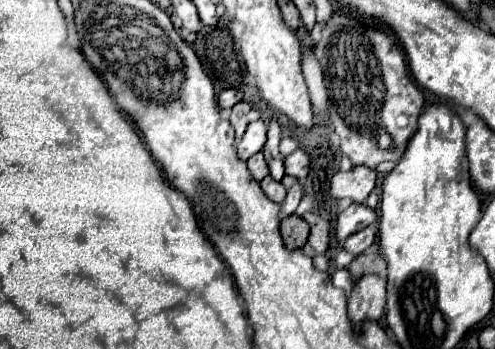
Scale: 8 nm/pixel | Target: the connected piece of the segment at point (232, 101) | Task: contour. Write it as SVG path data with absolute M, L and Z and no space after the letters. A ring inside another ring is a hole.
M224 89L218 95L218 107L220 109L232 109L240 101L242 101L242 93L238 89Z

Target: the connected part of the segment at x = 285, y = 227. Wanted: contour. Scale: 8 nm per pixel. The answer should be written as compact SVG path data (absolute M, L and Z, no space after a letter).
M298 215L284 217L280 221L280 233L282 233L286 247L290 247L290 249L304 247L306 239L308 239L308 223Z

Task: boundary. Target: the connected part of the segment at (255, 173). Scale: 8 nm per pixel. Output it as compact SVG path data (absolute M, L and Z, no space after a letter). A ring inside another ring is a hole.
M262 153L252 155L252 157L248 159L248 171L250 171L250 175L252 175L256 181L262 181L262 179L268 175L268 165L266 165Z

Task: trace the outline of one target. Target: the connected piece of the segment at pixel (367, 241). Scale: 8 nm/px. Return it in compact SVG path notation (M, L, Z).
M376 225L364 227L362 231L350 235L350 237L344 241L344 249L346 249L348 253L352 253L352 255L360 255L360 253L364 253L364 251L374 243L376 233L378 233L378 227L376 227Z

